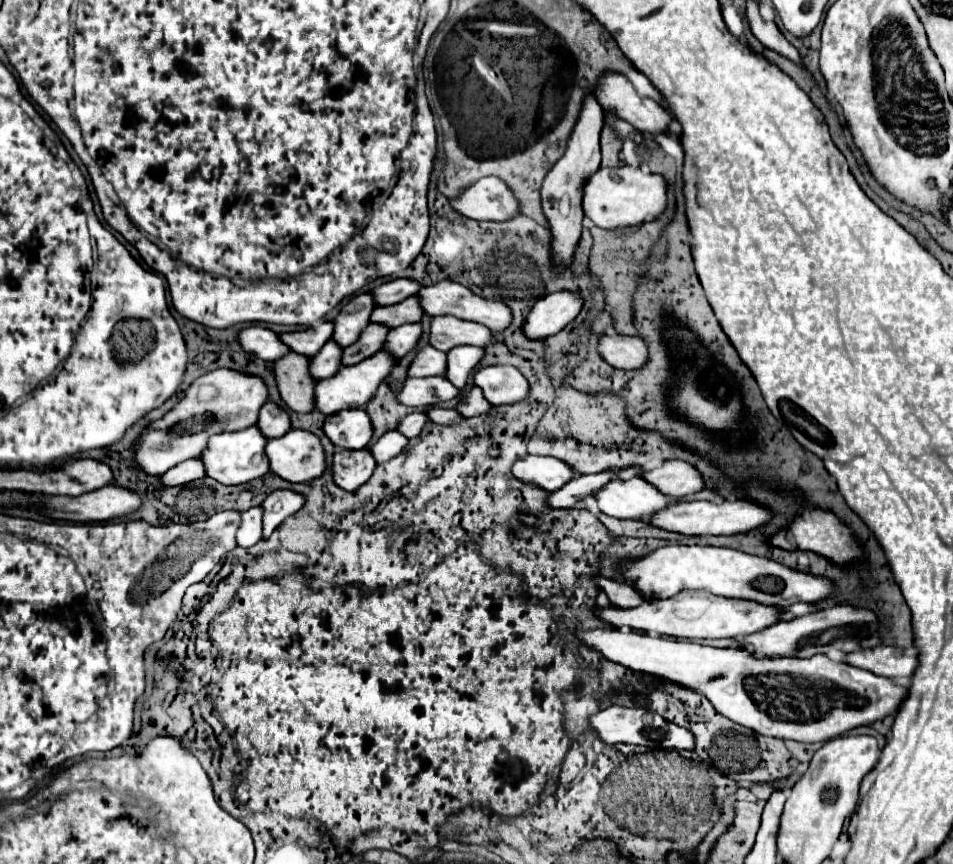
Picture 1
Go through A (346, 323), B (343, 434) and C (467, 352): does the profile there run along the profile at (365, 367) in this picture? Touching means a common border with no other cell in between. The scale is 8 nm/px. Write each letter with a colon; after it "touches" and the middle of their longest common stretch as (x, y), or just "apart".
A: apart
B: touches (344, 409)
C: apart

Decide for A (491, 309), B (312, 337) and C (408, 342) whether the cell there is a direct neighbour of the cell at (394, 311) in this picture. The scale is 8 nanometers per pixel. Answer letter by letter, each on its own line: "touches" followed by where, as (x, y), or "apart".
A: touches (420, 304)
B: apart
C: touches (405, 324)

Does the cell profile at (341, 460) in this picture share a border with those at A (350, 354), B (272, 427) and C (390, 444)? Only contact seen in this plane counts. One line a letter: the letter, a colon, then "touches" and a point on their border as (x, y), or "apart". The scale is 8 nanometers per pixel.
A: apart
B: apart
C: touches (373, 456)

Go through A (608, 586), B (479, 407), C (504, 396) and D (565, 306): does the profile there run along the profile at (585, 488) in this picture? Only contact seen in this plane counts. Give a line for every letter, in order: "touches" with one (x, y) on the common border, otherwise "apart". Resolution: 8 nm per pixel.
A: apart
B: apart
C: apart
D: apart

